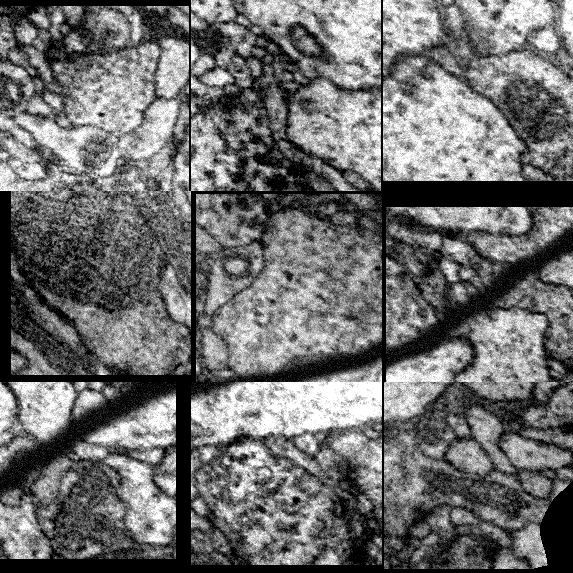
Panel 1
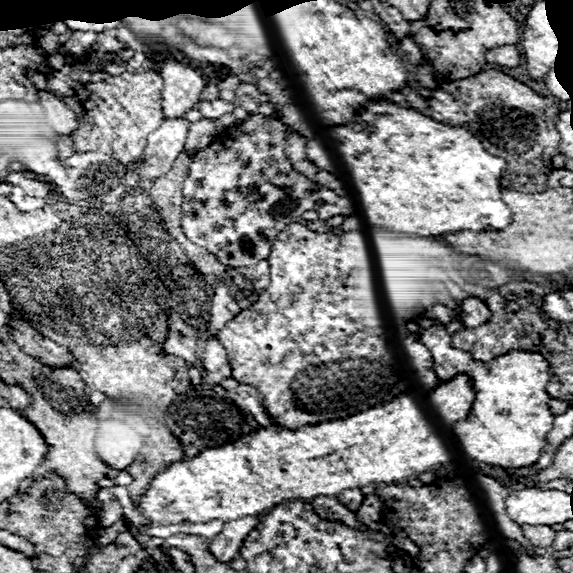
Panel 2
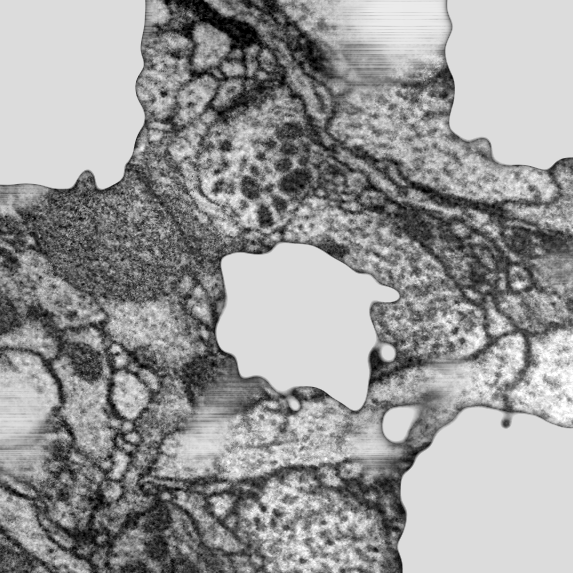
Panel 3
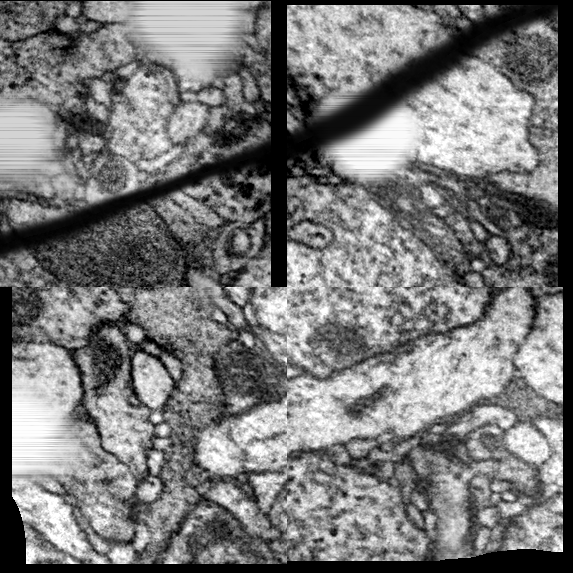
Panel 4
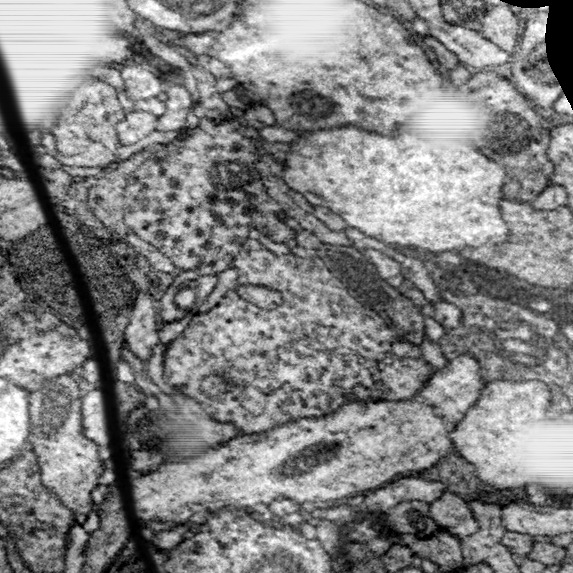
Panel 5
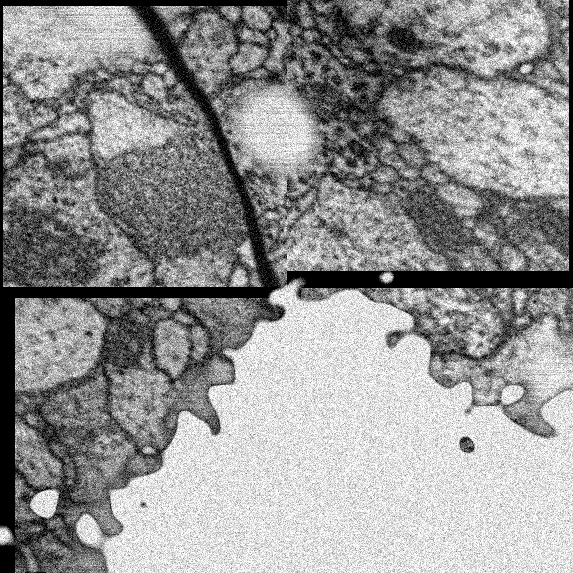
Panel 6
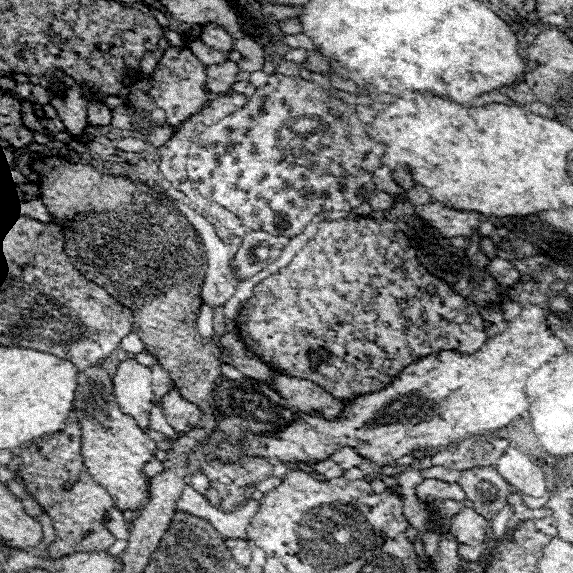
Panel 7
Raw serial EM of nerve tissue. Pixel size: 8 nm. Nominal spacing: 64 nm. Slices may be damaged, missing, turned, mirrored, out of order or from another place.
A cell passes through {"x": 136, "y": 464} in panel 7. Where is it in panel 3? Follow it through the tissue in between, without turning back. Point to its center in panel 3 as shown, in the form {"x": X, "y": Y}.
{"x": 84, "y": 369}

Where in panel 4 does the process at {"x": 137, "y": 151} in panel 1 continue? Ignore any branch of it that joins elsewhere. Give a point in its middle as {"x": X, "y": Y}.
{"x": 190, "y": 119}

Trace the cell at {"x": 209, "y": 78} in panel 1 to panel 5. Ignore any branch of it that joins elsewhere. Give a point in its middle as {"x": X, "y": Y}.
{"x": 153, "y": 106}

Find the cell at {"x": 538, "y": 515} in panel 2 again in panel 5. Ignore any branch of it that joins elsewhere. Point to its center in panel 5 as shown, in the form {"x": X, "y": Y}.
{"x": 518, "y": 517}

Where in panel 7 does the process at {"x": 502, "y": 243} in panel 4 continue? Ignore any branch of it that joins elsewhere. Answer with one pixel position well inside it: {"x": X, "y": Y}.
{"x": 503, "y": 270}

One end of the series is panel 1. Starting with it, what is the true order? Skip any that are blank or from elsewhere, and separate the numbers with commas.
1, 2, 3, 4, 5, 6, 7

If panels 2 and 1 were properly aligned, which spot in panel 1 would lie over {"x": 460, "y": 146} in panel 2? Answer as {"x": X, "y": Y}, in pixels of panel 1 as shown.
{"x": 492, "y": 122}

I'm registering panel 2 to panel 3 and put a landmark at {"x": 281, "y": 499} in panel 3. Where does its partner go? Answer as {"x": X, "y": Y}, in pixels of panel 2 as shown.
{"x": 283, "y": 532}

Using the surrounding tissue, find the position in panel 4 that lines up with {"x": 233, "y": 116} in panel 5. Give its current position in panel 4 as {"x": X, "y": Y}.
{"x": 291, "y": 118}

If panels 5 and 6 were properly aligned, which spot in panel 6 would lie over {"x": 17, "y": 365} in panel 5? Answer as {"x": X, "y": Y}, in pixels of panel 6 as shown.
{"x": 82, "y": 281}

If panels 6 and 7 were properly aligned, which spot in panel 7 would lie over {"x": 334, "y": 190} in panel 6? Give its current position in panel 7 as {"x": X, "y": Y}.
{"x": 330, "y": 220}

